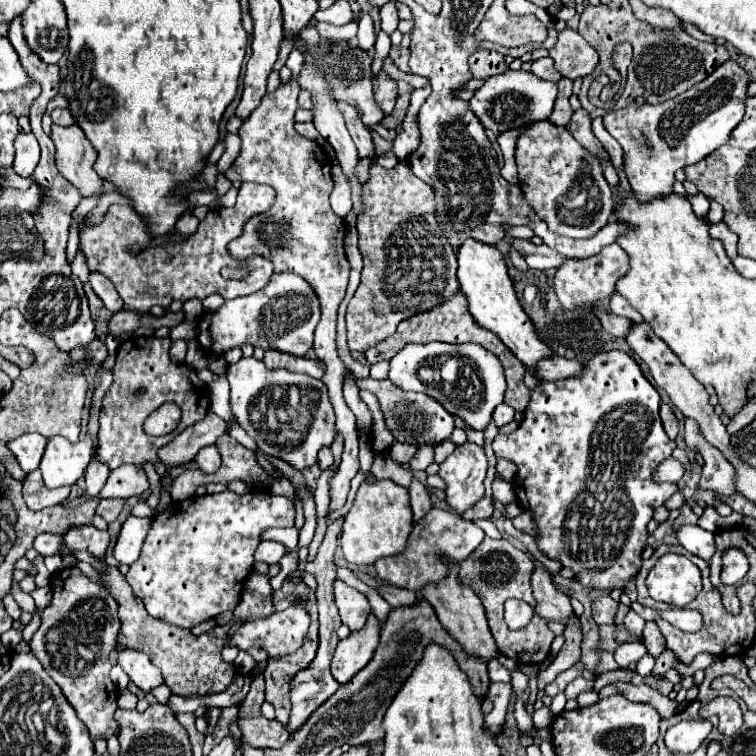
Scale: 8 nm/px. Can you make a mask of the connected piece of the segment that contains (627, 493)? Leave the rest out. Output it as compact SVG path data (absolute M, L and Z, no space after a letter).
M603 351L599 355L595 355L591 361L585 363L583 373L579 377L573 379L563 379L563 381L539 381L537 387L531 393L531 401L525 409L525 417L519 425L517 431L509 433L509 435L497 435L493 441L493 451L497 457L503 457L507 461L513 461L517 465L517 477L513 481L513 489L517 495L517 501L523 509L531 511L539 529L539 537L537 537L537 545L539 549L551 557L557 559L563 567L571 567L575 571L575 579L581 581L587 587L601 587L601 591L611 591L611 589L625 589L627 581L631 577L637 575L639 567L641 567L641 551L647 543L647 523L653 517L653 511L657 507L661 507L675 491L677 491L677 483L655 483L651 479L655 467L665 461L667 457L671 457L675 449L675 441L671 441L667 437L667 433L663 431L661 425L661 417L659 417L659 393L657 389L643 377L639 365L625 353L625 351Z

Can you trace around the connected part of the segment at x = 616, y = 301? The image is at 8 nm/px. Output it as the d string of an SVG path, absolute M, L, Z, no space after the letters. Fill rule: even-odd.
M611 295L609 311L615 313L615 315L621 315L621 317L627 317L627 319L631 319L633 323L641 323L641 321L643 321L643 317L641 317L621 295Z

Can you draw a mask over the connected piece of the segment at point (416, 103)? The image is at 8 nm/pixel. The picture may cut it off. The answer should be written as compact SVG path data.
M425 87L425 89L415 89L413 95L411 95L411 103L407 107L405 121L401 125L401 131L397 133L397 139L393 141L393 153L399 159L407 159L419 147L421 133L419 133L419 119L417 119L417 115L419 115L421 105L429 97L429 93L431 93L431 87Z

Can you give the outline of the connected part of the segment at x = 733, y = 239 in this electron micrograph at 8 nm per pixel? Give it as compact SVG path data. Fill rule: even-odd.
M717 223L717 225L711 225L711 235L715 239L719 239L723 245L725 245L725 251L731 259L737 257L737 235L725 225L725 223Z

